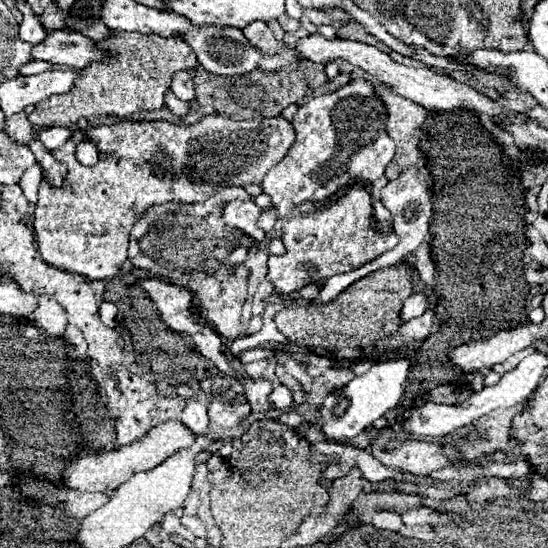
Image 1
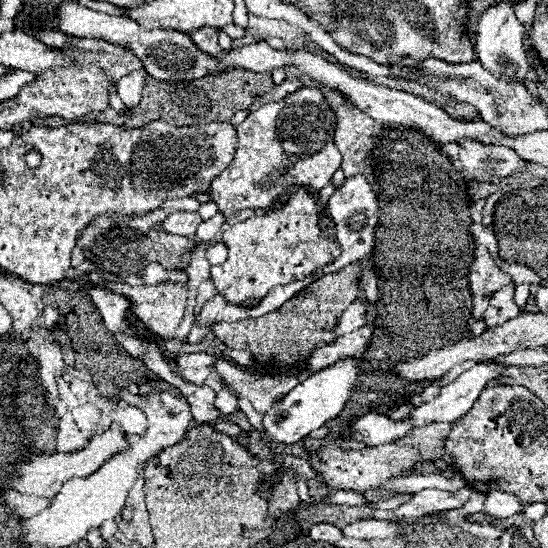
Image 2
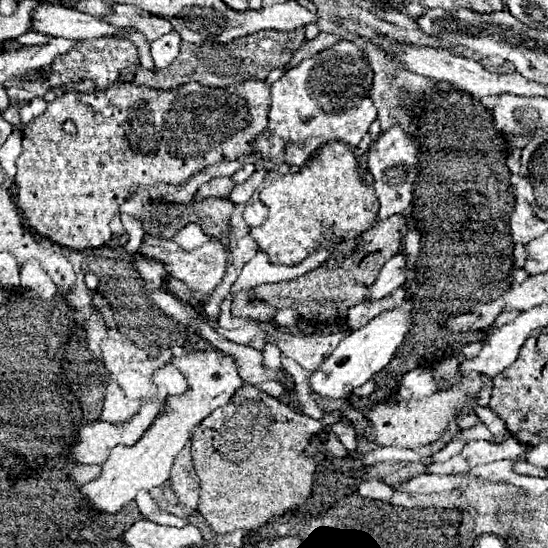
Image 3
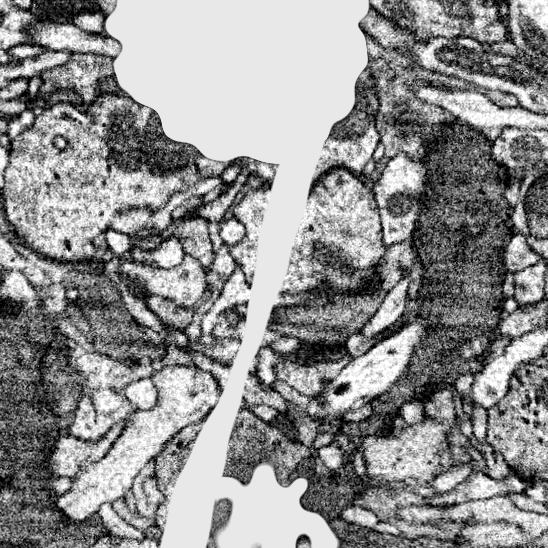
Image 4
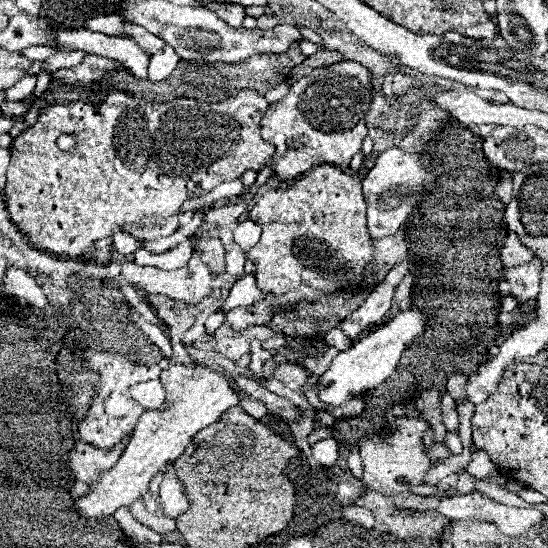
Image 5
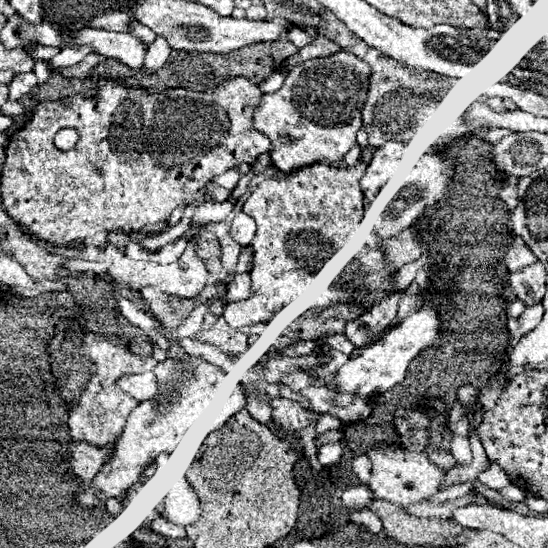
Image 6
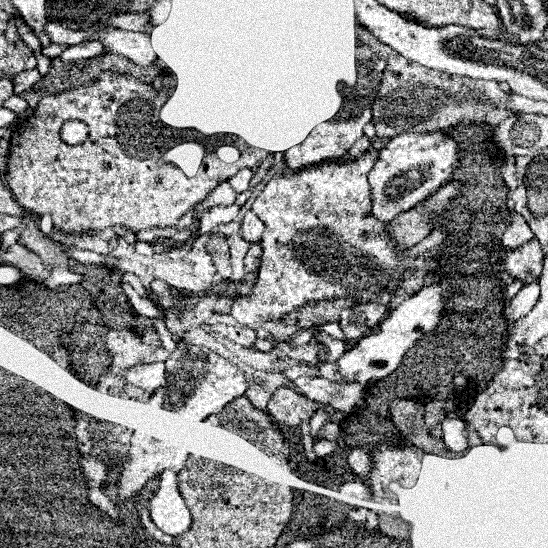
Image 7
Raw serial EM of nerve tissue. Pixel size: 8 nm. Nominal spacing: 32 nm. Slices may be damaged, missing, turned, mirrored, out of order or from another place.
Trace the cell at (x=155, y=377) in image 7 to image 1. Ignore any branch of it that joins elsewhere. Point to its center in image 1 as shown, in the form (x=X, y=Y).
(x=195, y=416)

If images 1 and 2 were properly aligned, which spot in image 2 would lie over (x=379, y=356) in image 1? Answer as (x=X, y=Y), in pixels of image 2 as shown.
(x=320, y=366)

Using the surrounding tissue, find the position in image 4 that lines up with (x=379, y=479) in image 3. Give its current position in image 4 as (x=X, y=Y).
(x=362, y=505)

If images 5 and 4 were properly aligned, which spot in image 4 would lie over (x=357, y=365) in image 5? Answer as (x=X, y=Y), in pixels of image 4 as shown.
(x=371, y=369)

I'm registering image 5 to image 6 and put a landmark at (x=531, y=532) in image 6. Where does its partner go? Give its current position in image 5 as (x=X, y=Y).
(x=520, y=522)

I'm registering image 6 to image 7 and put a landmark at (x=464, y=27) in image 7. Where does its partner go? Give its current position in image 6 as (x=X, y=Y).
(x=452, y=27)

